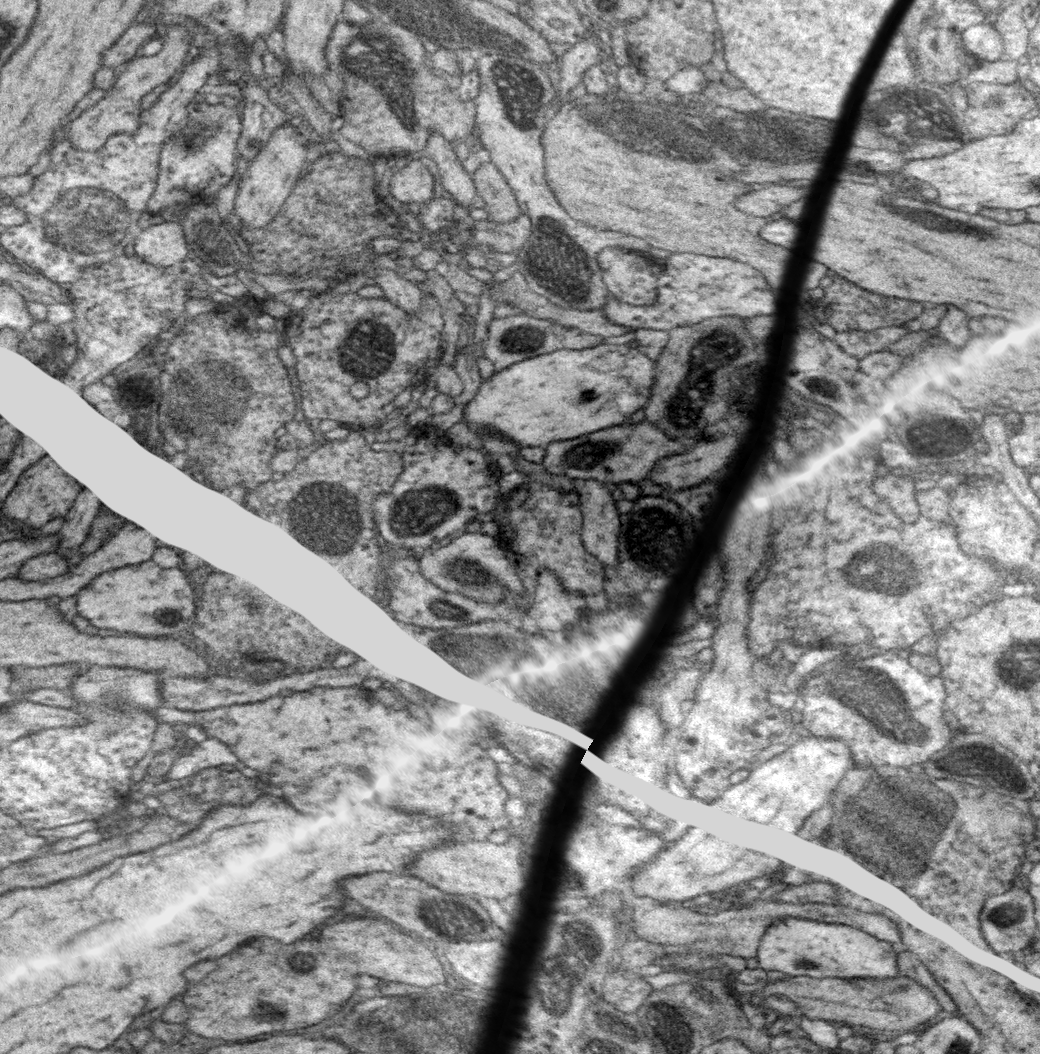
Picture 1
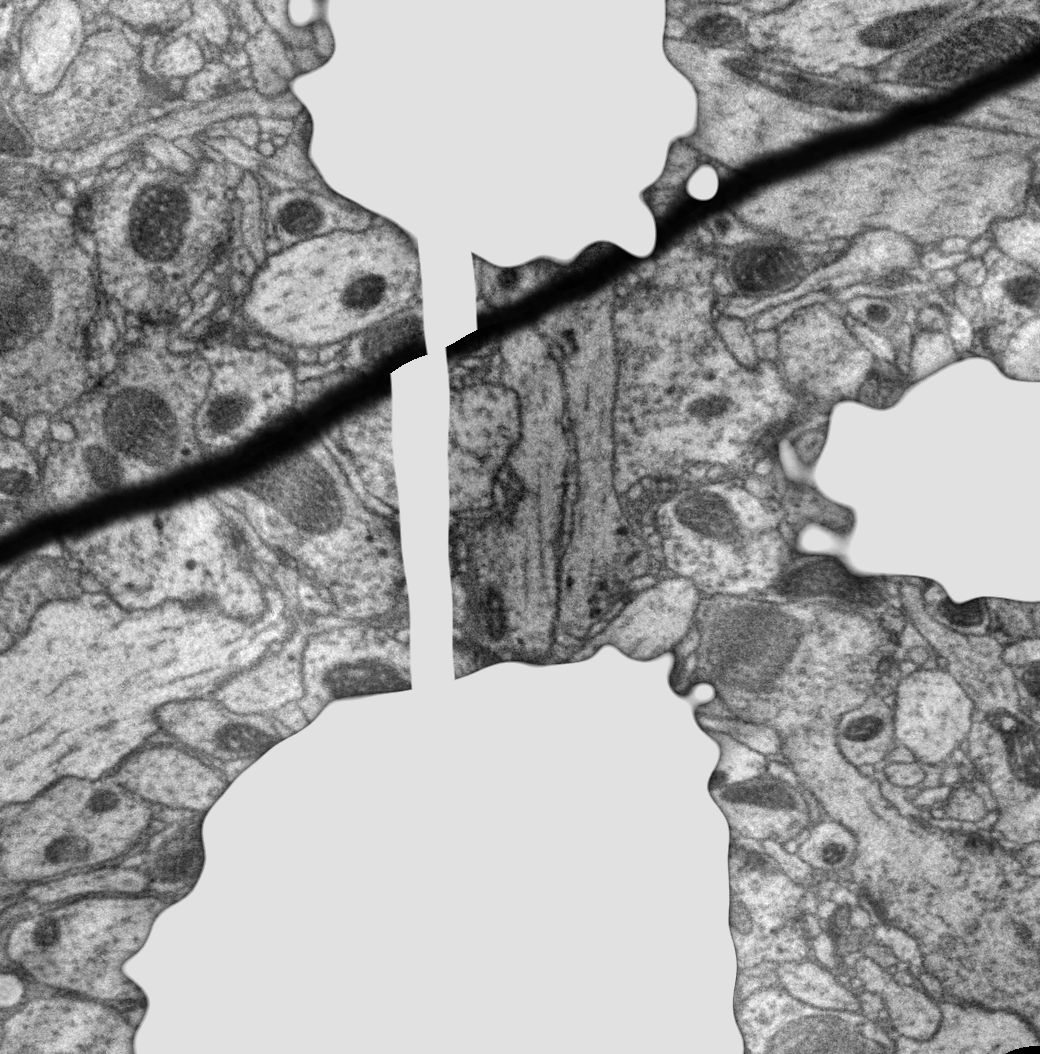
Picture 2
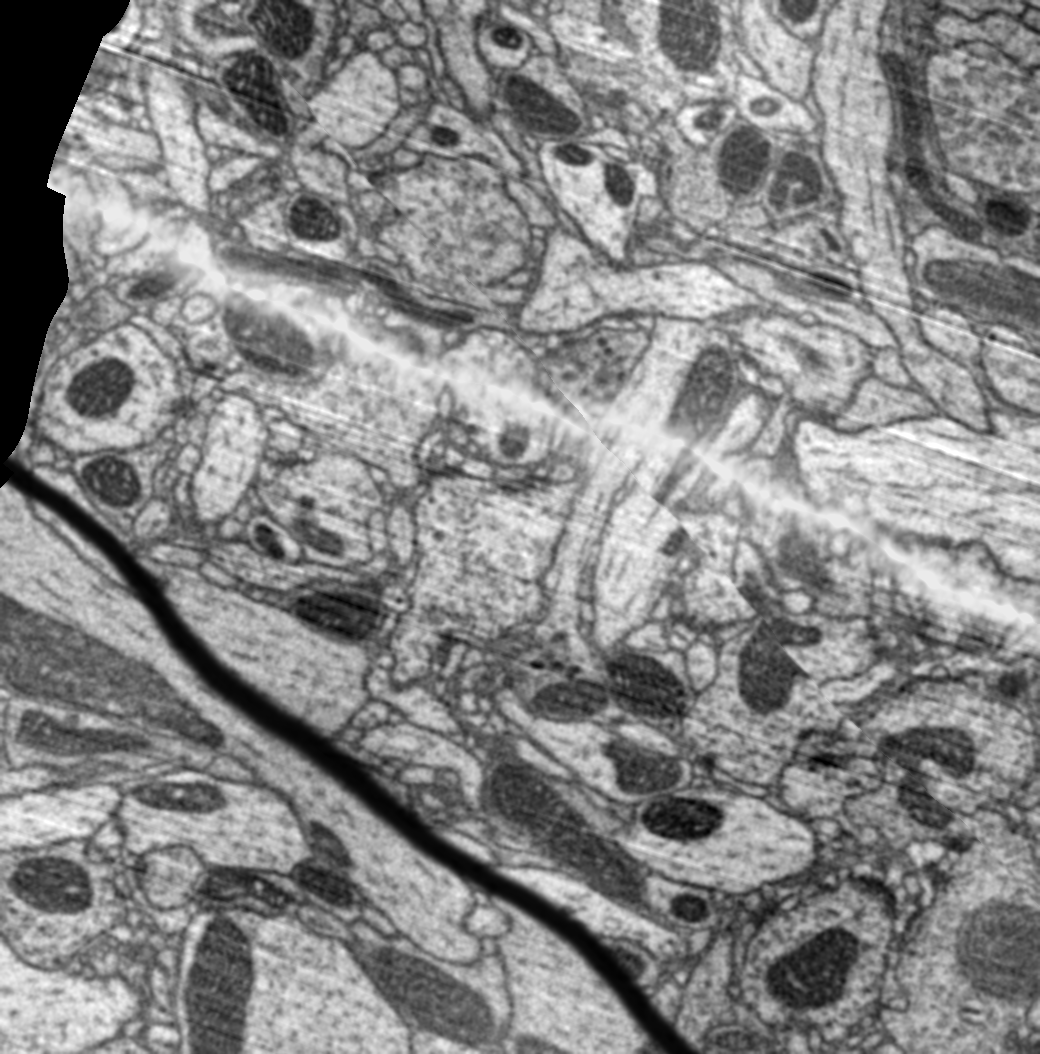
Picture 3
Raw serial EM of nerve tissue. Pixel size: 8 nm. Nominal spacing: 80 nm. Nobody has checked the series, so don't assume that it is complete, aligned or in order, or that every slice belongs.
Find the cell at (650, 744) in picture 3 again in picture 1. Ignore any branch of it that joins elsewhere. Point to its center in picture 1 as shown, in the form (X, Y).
(701, 462)

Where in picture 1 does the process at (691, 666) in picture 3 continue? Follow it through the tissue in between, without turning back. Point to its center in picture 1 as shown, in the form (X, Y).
(600, 515)

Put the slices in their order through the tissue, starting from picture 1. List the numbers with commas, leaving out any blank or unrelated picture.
1, 2, 3

